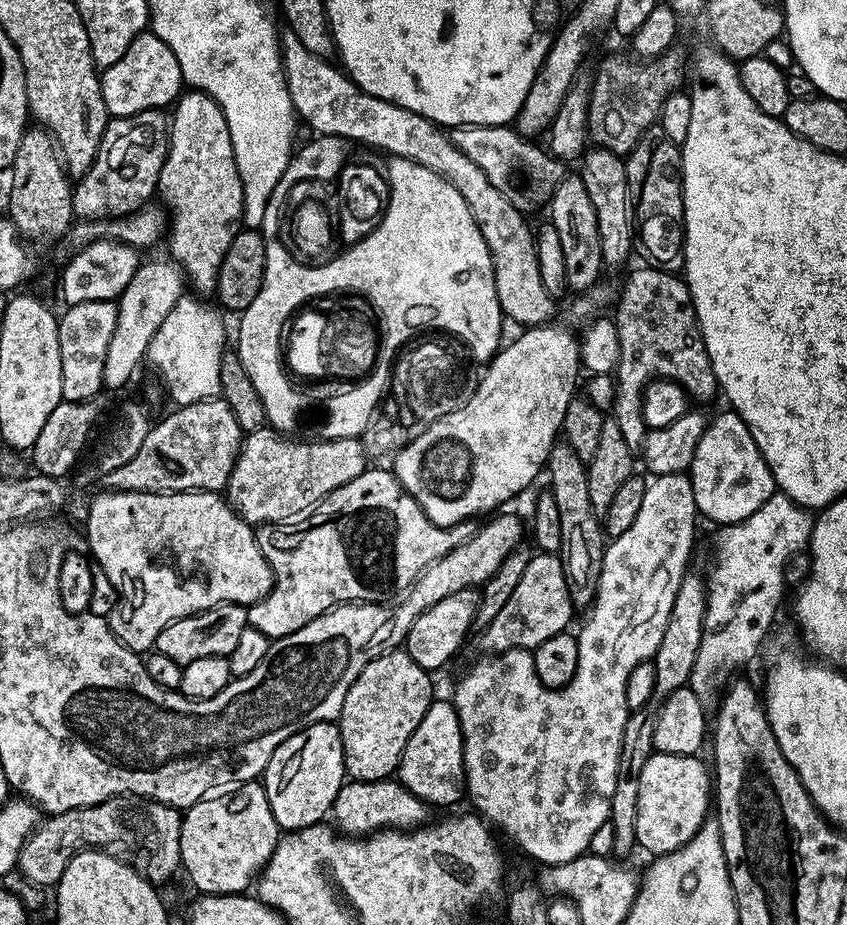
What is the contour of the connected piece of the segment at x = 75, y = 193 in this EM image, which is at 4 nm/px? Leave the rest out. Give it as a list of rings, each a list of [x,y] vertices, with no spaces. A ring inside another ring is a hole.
[[[163,111],[139,112],[109,119],[100,149],[86,174],[72,189],[72,211],[88,222],[119,220],[137,212],[157,195],[168,153],[170,120]]]

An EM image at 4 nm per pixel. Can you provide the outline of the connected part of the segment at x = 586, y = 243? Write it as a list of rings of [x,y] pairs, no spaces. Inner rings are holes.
[[[578,174],[565,175],[550,193],[552,216],[550,223],[558,230],[562,241],[562,255],[566,258],[566,282],[576,294],[584,294],[597,287],[600,281],[600,267],[605,267],[602,246],[598,238],[598,218],[594,214],[594,202],[586,194],[586,186]]]

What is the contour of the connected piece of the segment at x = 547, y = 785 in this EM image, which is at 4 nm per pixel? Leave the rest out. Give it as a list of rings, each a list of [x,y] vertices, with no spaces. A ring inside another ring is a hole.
[[[683,472],[678,474],[666,474],[665,476],[657,476],[647,481],[648,489],[645,496],[642,497],[642,510],[638,510],[638,518],[634,518],[634,523],[630,526],[630,530],[626,530],[626,534],[615,537],[605,547],[604,557],[602,558],[602,574],[598,578],[598,590],[596,591],[596,597],[592,600],[591,604],[586,610],[588,615],[588,625],[585,626],[581,632],[578,632],[576,641],[580,649],[578,650],[578,670],[574,674],[574,678],[565,688],[548,688],[538,678],[538,674],[534,670],[534,658],[532,652],[526,648],[511,648],[505,652],[497,652],[495,654],[485,655],[484,660],[480,660],[464,677],[460,680],[460,685],[456,688],[456,696],[454,695],[454,703],[456,705],[456,713],[458,714],[458,722],[462,726],[462,738],[464,739],[464,783],[466,785],[466,796],[472,804],[477,813],[485,821],[498,824],[512,839],[516,840],[516,844],[525,852],[528,856],[533,856],[537,860],[537,865],[551,866],[553,864],[565,864],[570,862],[574,858],[585,855],[588,852],[590,846],[590,838],[594,838],[594,834],[598,830],[598,826],[609,823],[608,815],[610,814],[610,802],[614,798],[614,782],[618,782],[618,750],[622,750],[622,730],[626,730],[626,718],[630,711],[628,703],[626,702],[626,678],[630,678],[630,670],[634,670],[634,666],[638,666],[642,662],[651,660],[655,656],[658,650],[658,642],[662,642],[662,634],[666,634],[666,622],[670,618],[670,606],[674,606],[674,594],[678,594],[678,586],[682,582],[682,578],[689,571],[690,565],[688,565],[688,559],[692,556],[692,543],[696,540],[696,520],[698,521],[698,513],[696,511],[696,503],[694,502],[694,490],[692,489],[692,481]]]

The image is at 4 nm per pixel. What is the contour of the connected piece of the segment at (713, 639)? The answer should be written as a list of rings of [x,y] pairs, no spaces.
[[[777,490],[773,492],[770,499],[762,502],[762,506],[758,510],[754,510],[754,514],[750,514],[750,518],[746,518],[737,524],[726,524],[719,529],[720,532],[716,536],[716,549],[712,552],[712,569],[706,572],[706,587],[708,589],[708,601],[706,602],[706,614],[704,615],[704,629],[702,630],[702,642],[698,646],[698,658],[694,658],[694,670],[690,674],[687,687],[694,690],[694,694],[698,698],[698,702],[702,702],[702,706],[706,710],[712,710],[719,705],[722,693],[725,691],[726,685],[737,675],[736,672],[743,664],[748,664],[756,656],[756,651],[760,648],[760,643],[769,639],[770,633],[773,631],[772,619],[776,616],[776,607],[780,604],[780,599],[784,596],[786,585],[784,583],[784,567],[786,562],[794,553],[807,549],[808,542],[812,538],[812,521],[813,513],[809,509],[804,508],[801,504],[793,502],[789,496],[785,496],[783,492]]]

